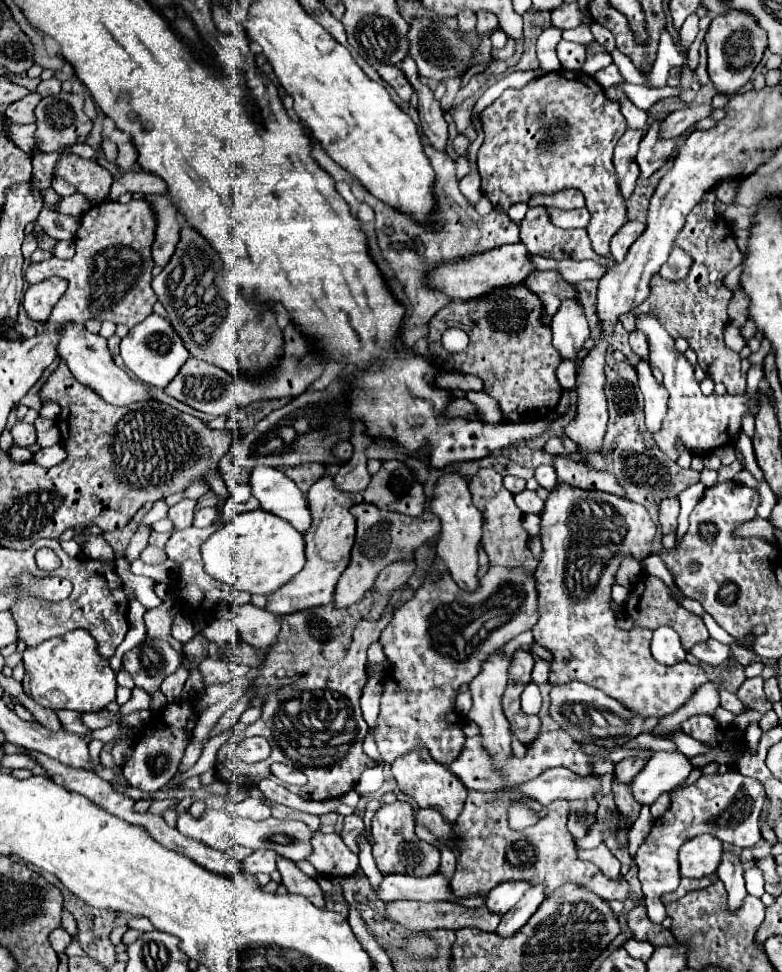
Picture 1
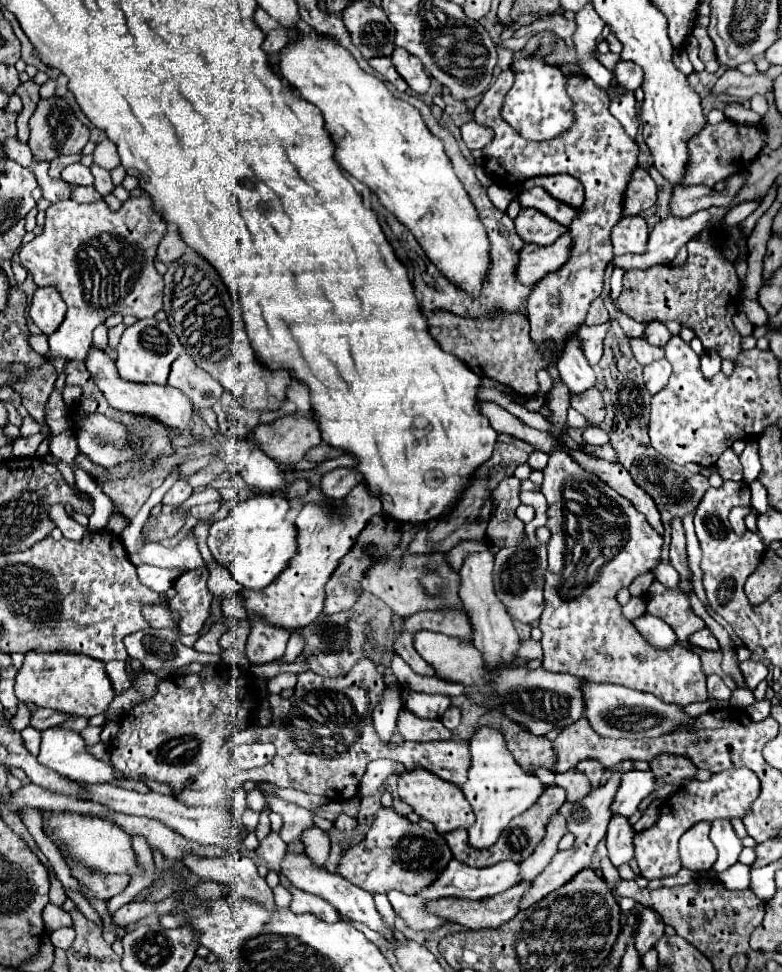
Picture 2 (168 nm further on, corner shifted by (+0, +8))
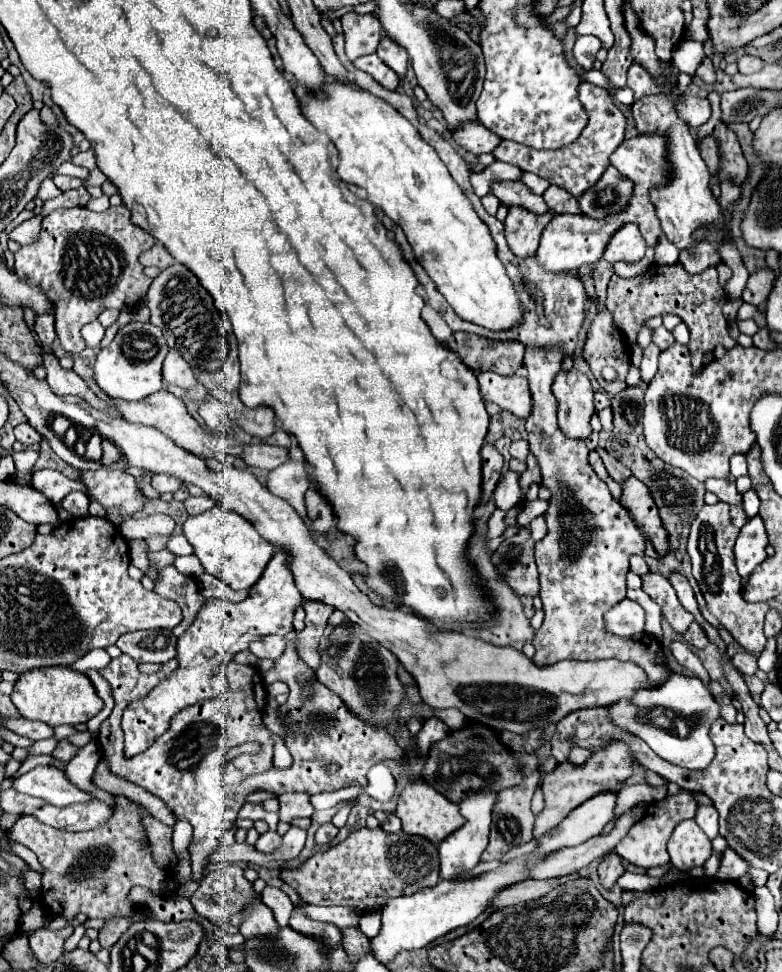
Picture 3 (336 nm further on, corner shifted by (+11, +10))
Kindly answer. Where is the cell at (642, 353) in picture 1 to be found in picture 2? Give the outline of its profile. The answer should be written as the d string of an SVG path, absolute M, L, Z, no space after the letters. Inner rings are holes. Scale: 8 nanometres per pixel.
M647 322L645 336L643 336L651 346L665 346L667 338L671 338L671 332L663 322Z

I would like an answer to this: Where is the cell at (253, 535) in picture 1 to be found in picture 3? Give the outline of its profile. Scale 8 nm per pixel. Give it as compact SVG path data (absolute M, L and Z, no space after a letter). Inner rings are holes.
M218 504L202 514L188 516L188 520L182 524L182 534L192 544L194 554L198 556L204 570L208 574L220 578L232 590L252 588L258 582L258 578L262 576L270 558L274 556L272 544L268 544L256 532L256 528L252 528L252 524L248 524L248 520L244 520L236 512L228 512L226 508L220 508Z

